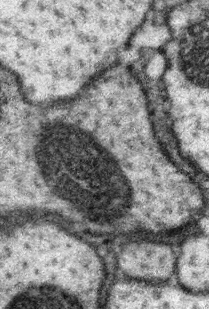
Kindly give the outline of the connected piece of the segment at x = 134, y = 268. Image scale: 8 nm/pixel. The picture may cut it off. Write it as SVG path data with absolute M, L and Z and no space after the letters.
M132 241L126 245L118 263L130 277L142 277L144 281L152 283L167 283L175 280L179 260L171 244Z

